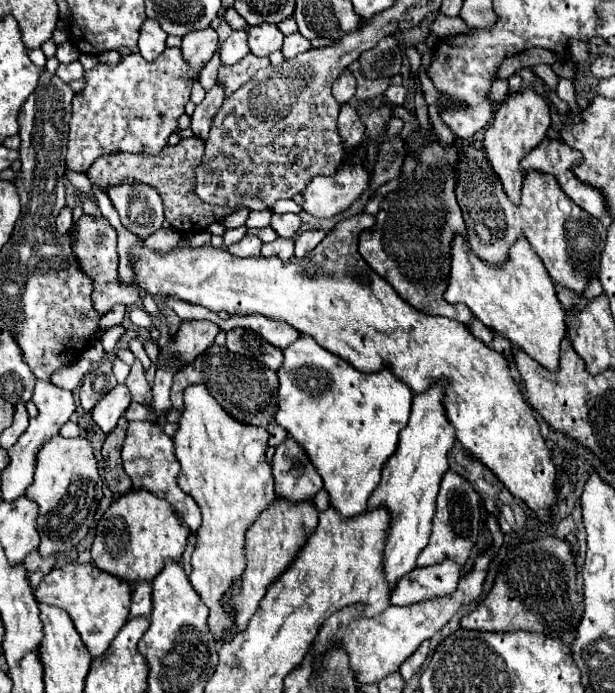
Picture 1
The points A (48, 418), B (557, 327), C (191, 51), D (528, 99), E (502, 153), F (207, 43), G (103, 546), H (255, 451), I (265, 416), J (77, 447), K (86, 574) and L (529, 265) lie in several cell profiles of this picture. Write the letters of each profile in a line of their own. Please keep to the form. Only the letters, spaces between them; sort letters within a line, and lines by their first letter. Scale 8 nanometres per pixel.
A
B L
C F
D E
G
H
I
J
K

